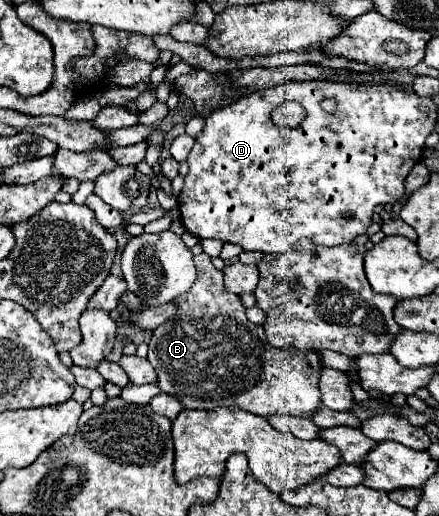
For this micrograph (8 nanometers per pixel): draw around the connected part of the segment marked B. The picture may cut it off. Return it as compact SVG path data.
M206 253L194 257L196 263L196 283L190 287L186 295L180 295L172 303L176 305L174 319L166 321L158 329L154 329L152 339L148 343L148 361L156 369L158 387L174 395L186 409L216 409L216 407L242 407L252 411L254 415L274 415L274 413L290 413L298 417L310 417L320 407L320 359L316 355L308 357L308 351L274 349L262 325L254 325L246 319L246 309L238 295L228 293L222 283L222 271L212 265L212 259Z

